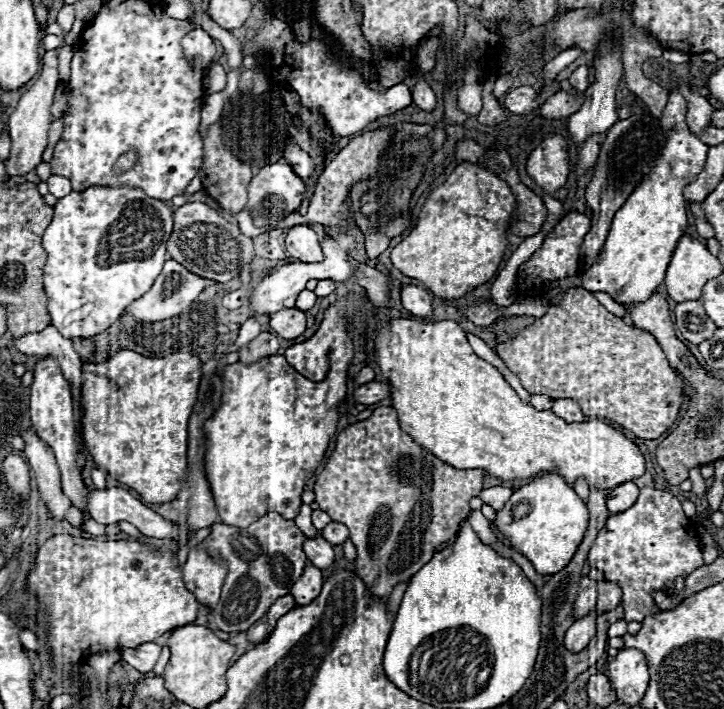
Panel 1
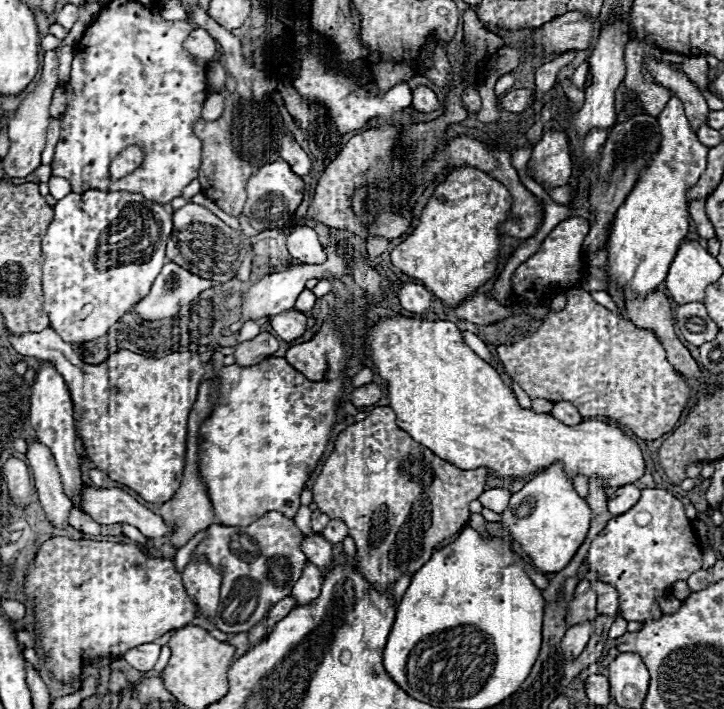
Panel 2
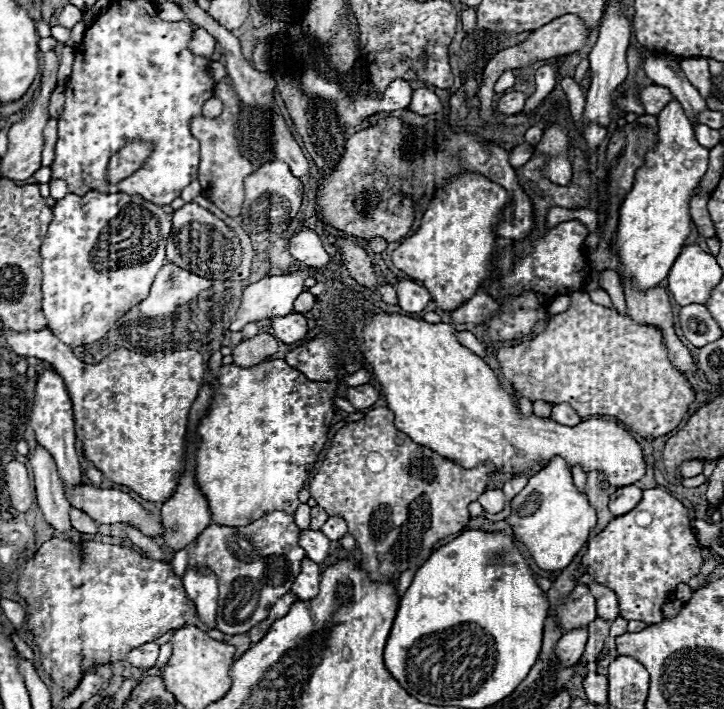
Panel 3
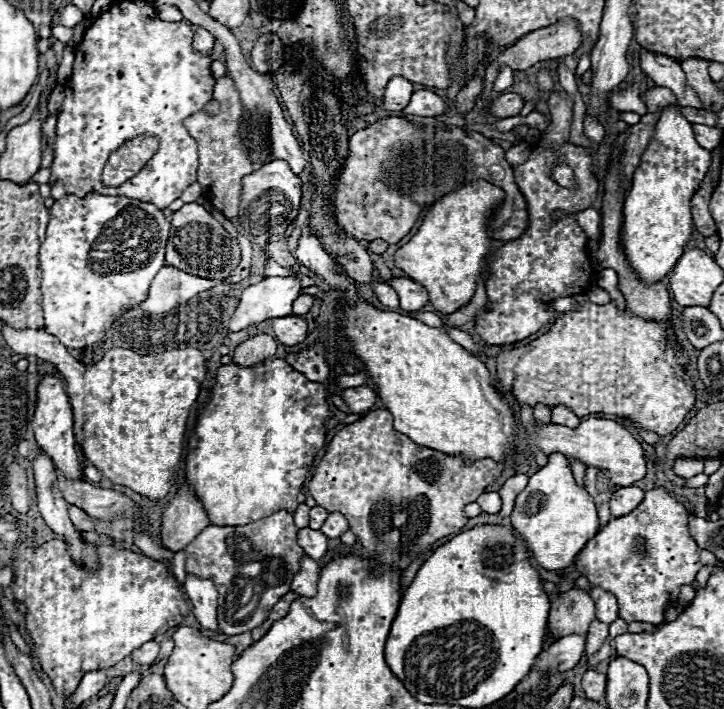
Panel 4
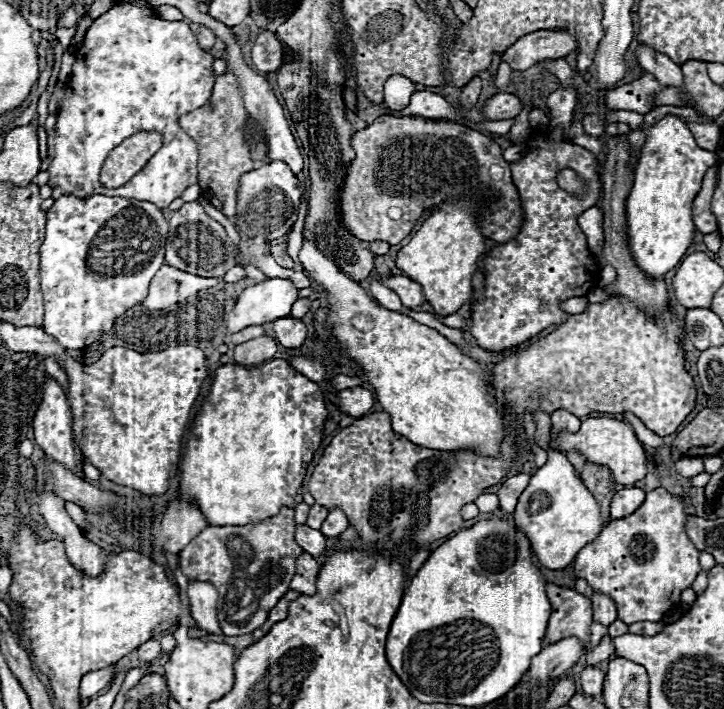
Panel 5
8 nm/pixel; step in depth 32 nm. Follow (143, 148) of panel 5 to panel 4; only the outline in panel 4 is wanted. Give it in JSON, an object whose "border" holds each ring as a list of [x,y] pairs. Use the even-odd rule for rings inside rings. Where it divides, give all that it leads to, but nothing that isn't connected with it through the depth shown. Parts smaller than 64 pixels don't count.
{"border":[[[154,136],[130,138],[110,154],[102,172],[102,182],[106,186],[124,184],[128,178],[132,178],[132,174],[138,174],[146,166],[148,158],[152,158],[158,146],[160,146],[160,140]]]}

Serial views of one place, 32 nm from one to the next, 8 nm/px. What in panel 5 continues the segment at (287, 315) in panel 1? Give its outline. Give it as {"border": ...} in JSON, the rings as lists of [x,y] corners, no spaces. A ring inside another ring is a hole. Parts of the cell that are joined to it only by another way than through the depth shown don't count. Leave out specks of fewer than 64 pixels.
{"border":[[[280,318],[274,322],[274,332],[284,348],[300,348],[306,342],[306,326],[302,320]]]}

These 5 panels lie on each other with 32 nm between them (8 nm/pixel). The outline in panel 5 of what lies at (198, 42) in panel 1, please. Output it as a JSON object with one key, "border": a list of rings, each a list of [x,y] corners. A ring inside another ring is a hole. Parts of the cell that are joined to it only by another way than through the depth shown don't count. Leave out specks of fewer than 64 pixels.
{"border":[[[200,26],[200,30],[198,30],[198,46],[202,48],[202,50],[208,50],[208,48],[212,48],[214,46],[214,42],[216,42],[216,34],[212,34],[212,30],[208,30],[206,26]]]}

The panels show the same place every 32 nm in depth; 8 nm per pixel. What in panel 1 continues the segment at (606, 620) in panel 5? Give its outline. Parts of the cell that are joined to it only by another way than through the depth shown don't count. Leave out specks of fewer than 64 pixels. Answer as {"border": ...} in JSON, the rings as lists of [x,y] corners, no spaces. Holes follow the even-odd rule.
{"border":[[[598,582],[598,612],[610,612],[620,604],[622,598],[622,590],[618,584],[612,582]]]}

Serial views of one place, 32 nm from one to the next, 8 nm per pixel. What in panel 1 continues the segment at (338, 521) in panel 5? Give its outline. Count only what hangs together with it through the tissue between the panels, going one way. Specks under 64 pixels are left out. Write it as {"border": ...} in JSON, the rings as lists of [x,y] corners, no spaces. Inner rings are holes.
{"border":[[[330,522],[328,526],[324,526],[324,530],[320,532],[330,544],[342,544],[344,540],[348,540],[348,528],[342,522]]]}

